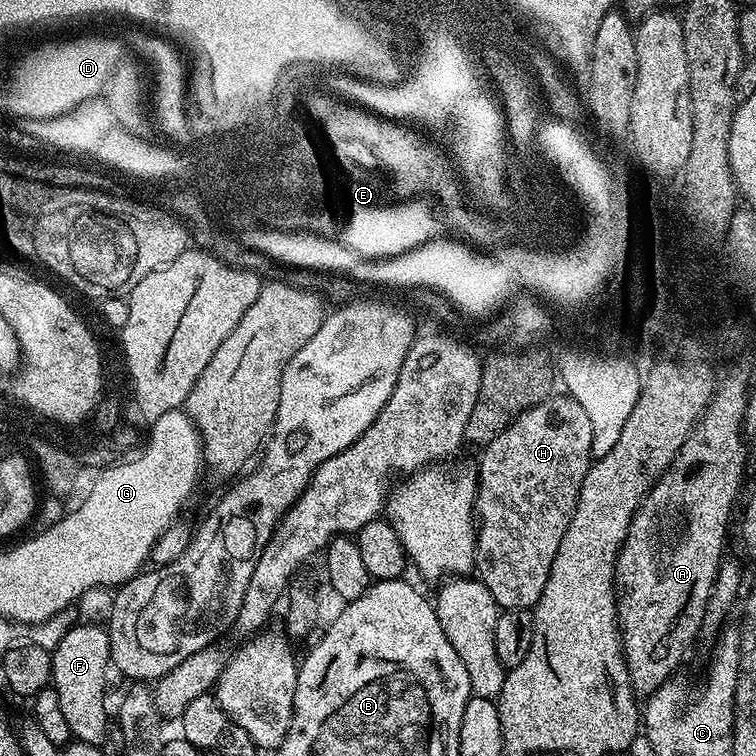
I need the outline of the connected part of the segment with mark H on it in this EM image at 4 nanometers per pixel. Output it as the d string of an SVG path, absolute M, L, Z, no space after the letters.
M567 394L553 395L535 404L530 410L513 420L512 425L483 445L478 463L476 485L476 567L475 575L490 590L501 609L535 609L538 598L550 578L550 566L562 546L562 534L570 526L570 518L576 509L578 494L584 485L589 468L594 463L592 455L592 431L590 414L578 406Z

